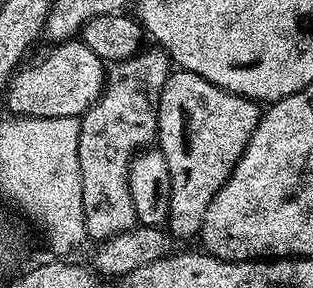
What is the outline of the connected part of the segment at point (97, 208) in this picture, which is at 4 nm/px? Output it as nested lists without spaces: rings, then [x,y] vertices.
[[[158,46],[140,49],[128,59],[114,64],[106,72],[99,100],[78,120],[77,161],[81,163],[81,205],[85,213],[87,239],[104,241],[136,226],[133,197],[129,197],[129,165],[140,149],[156,142],[159,133],[159,98],[173,64],[167,52]]]

